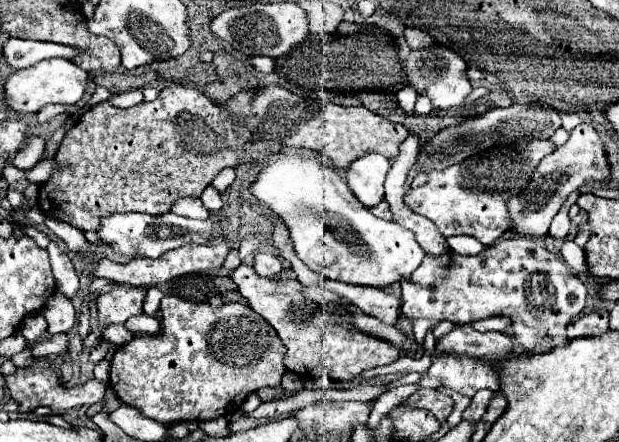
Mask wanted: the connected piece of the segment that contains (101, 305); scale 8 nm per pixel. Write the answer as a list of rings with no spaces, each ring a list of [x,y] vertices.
[[[118,285],[108,293],[102,293],[96,301],[98,309],[98,329],[92,331],[82,345],[98,345],[98,335],[104,331],[106,325],[110,323],[124,323],[132,315],[142,313],[142,303],[146,299],[148,289],[146,287],[128,287],[128,285]]]

